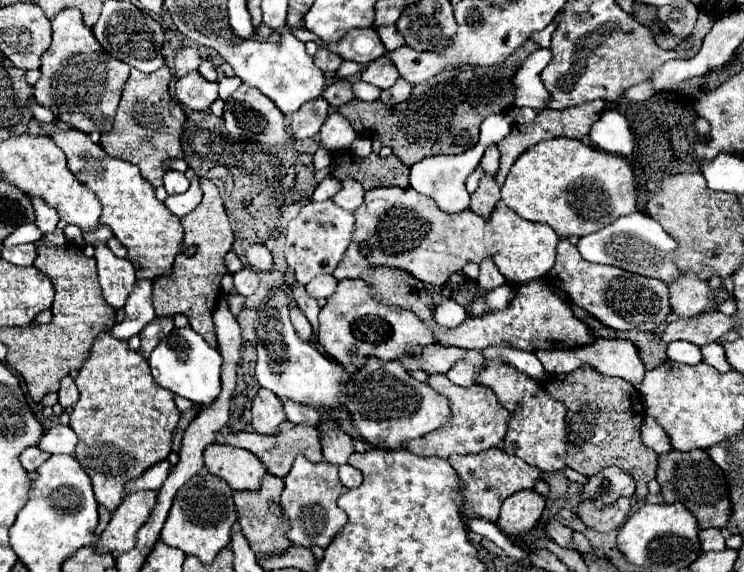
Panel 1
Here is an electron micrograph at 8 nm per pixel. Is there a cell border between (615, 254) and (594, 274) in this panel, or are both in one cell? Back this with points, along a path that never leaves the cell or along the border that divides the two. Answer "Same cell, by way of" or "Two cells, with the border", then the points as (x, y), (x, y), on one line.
Two cells, with the border (577, 245), (580, 255), (586, 261), (613, 265), (624, 271), (659, 279), (668, 284)

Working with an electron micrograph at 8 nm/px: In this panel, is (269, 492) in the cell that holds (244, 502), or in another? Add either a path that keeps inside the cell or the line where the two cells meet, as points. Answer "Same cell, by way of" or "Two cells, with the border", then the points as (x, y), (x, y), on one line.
Same cell, by way of (257, 502)

